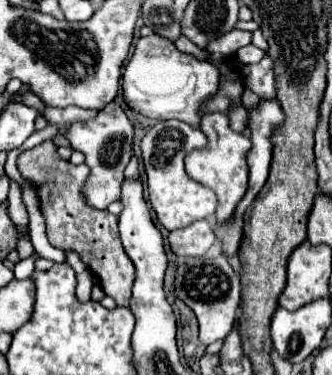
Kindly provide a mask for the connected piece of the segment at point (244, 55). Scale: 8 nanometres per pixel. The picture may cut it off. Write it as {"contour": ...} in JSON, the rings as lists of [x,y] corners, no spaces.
{"contour":[[[253,44],[240,48],[236,53],[236,58],[242,64],[252,64],[259,62],[266,54]]]}

